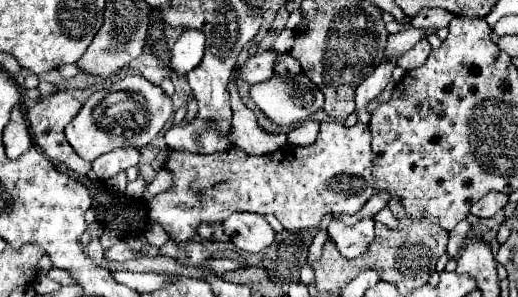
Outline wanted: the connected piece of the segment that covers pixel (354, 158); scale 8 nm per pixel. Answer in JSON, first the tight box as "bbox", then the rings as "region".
{"bbox":[149,121,377,243],"region":[[[323,121],[319,137],[309,147],[293,147],[287,145],[271,155],[263,157],[249,157],[243,151],[237,151],[235,147],[227,149],[225,153],[215,155],[193,155],[185,151],[177,151],[177,157],[169,163],[169,171],[175,175],[173,189],[167,193],[157,195],[149,205],[149,217],[165,227],[165,231],[177,241],[185,243],[189,241],[199,223],[215,223],[225,221],[233,211],[253,211],[259,215],[275,213],[285,229],[297,231],[297,229],[309,229],[319,225],[321,217],[327,213],[349,213],[355,215],[363,209],[363,205],[377,193],[375,189],[375,177],[373,177],[373,153],[371,153],[371,133],[367,125],[353,125],[343,127],[335,121]]]}

